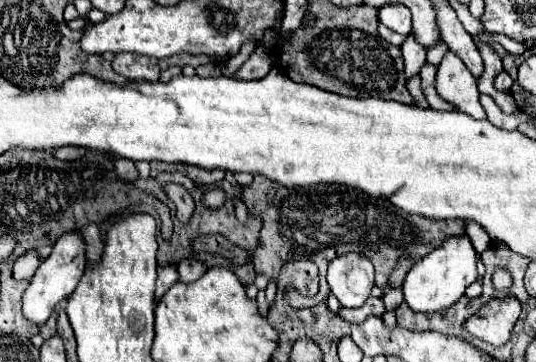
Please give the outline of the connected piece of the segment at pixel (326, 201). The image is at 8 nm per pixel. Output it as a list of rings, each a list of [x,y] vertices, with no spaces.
[[[255,175],[253,183],[243,189],[243,201],[263,217],[259,247],[253,253],[253,265],[257,273],[263,273],[267,279],[277,281],[279,269],[287,259],[307,257],[317,263],[321,273],[321,291],[317,295],[319,301],[327,299],[329,293],[329,285],[325,279],[327,267],[331,259],[339,257],[341,253],[357,251],[367,255],[367,259],[375,265],[375,285],[385,287],[397,257],[411,255],[413,259],[421,259],[429,251],[437,249],[447,237],[465,233],[465,223],[461,219],[435,221],[409,213],[405,217],[405,213],[391,205],[387,199],[375,199],[363,191],[343,185],[313,185],[289,189],[265,179],[263,175]]]

